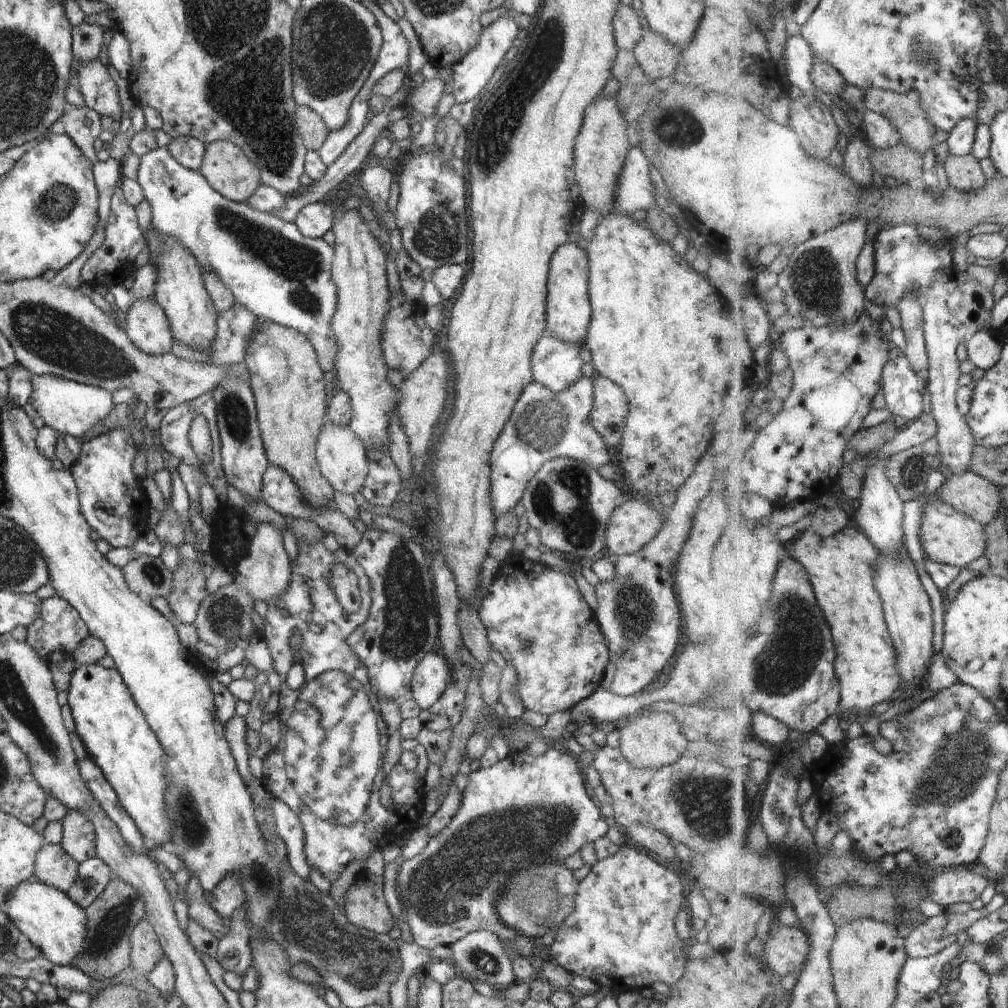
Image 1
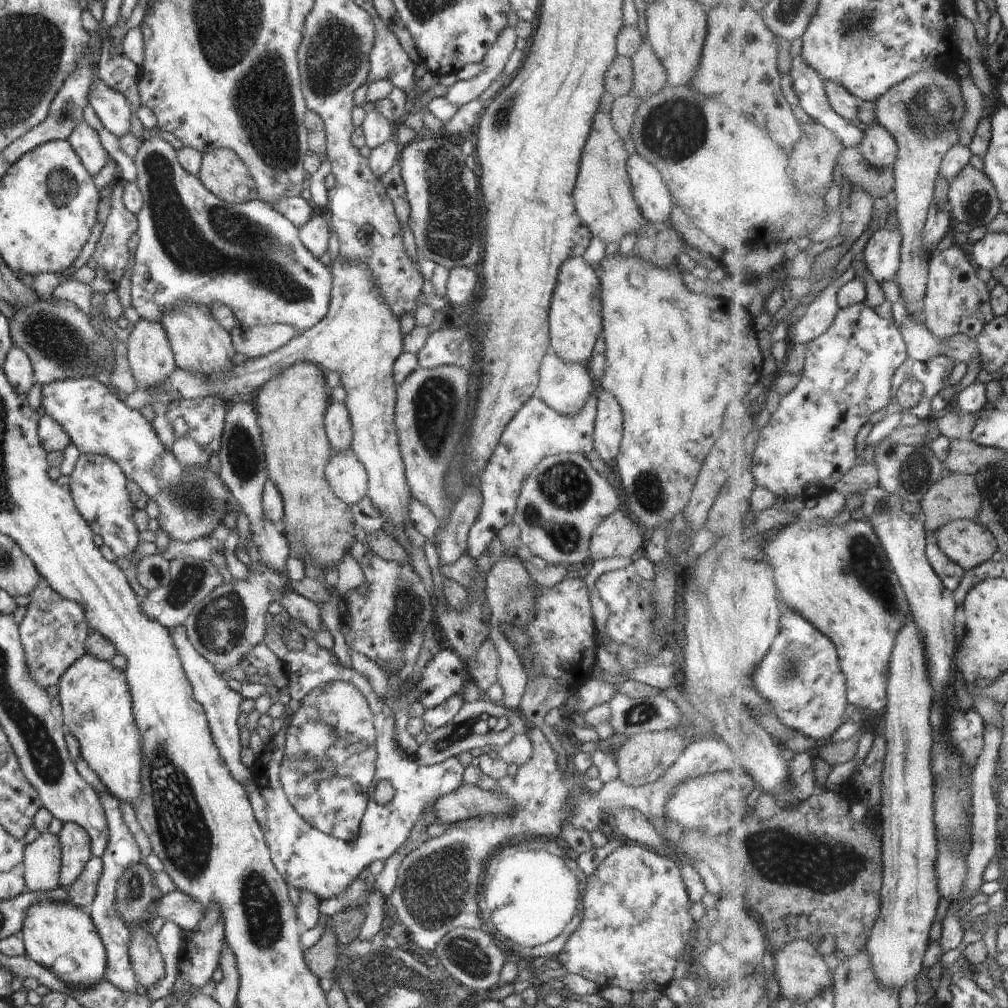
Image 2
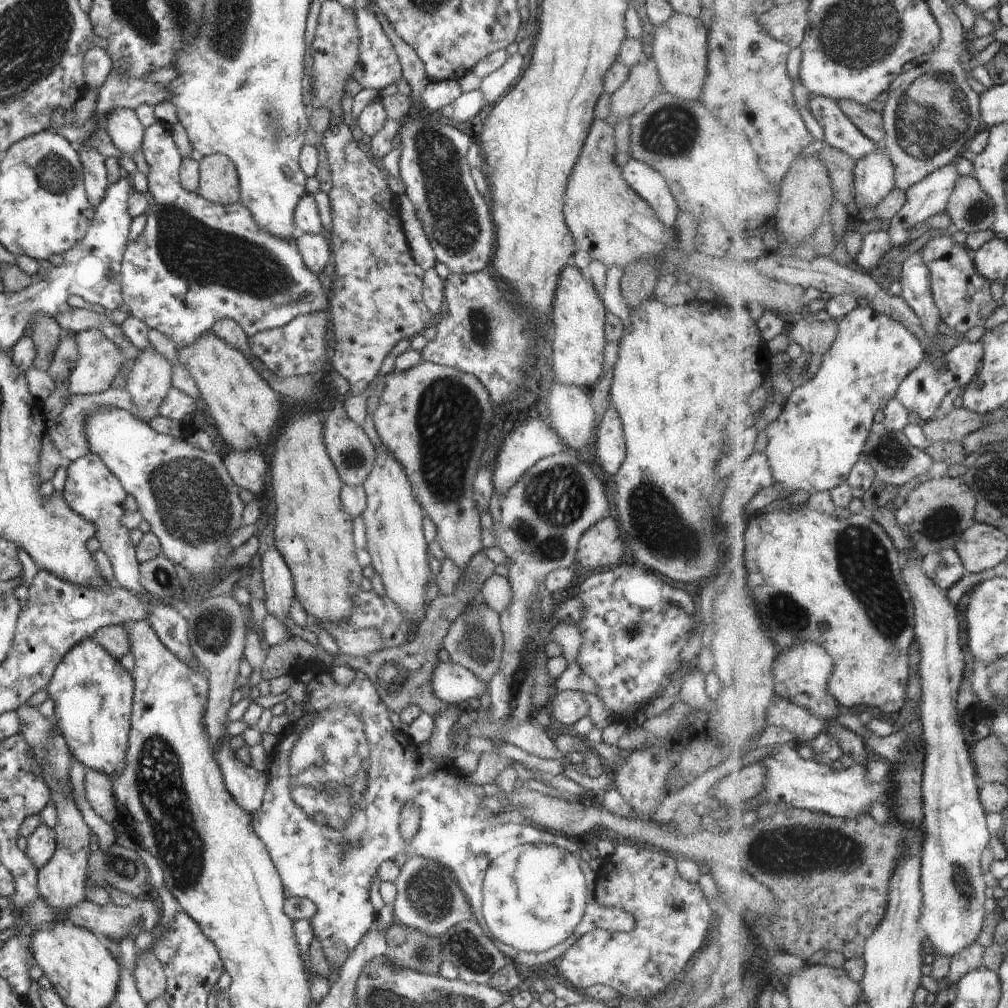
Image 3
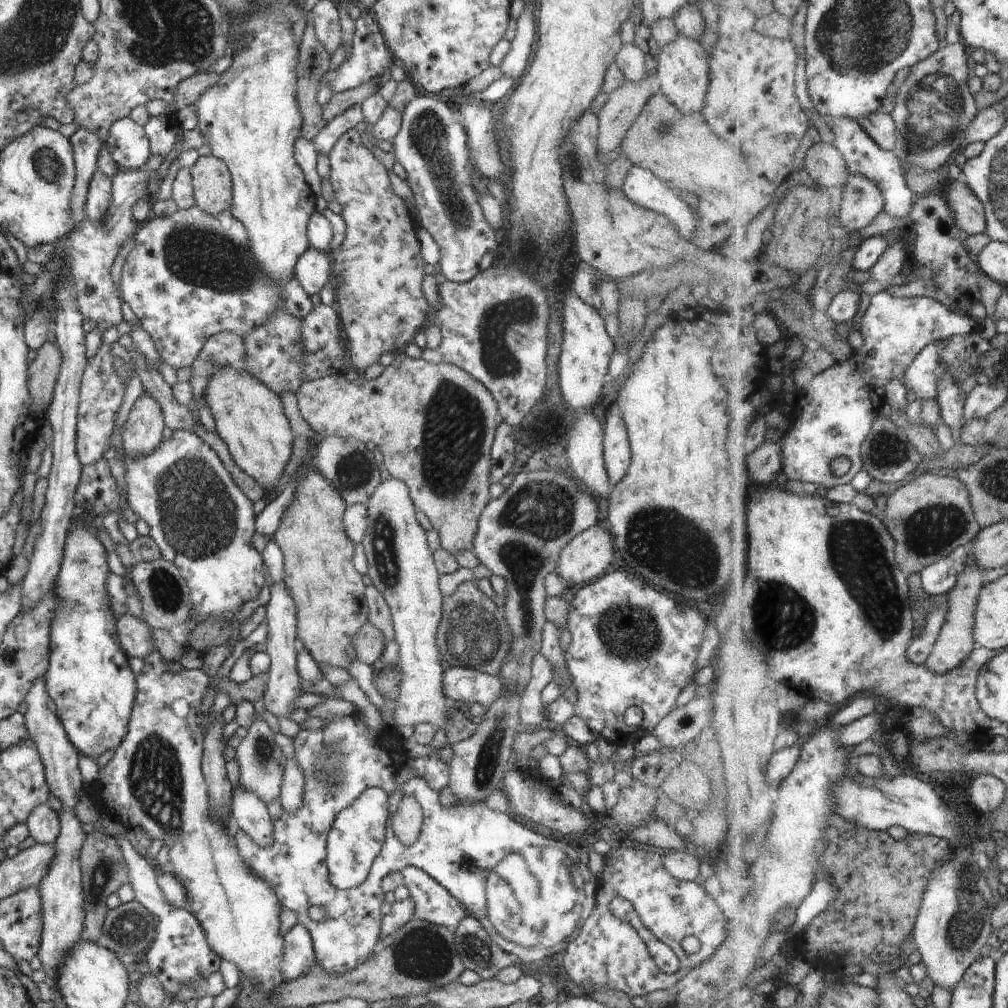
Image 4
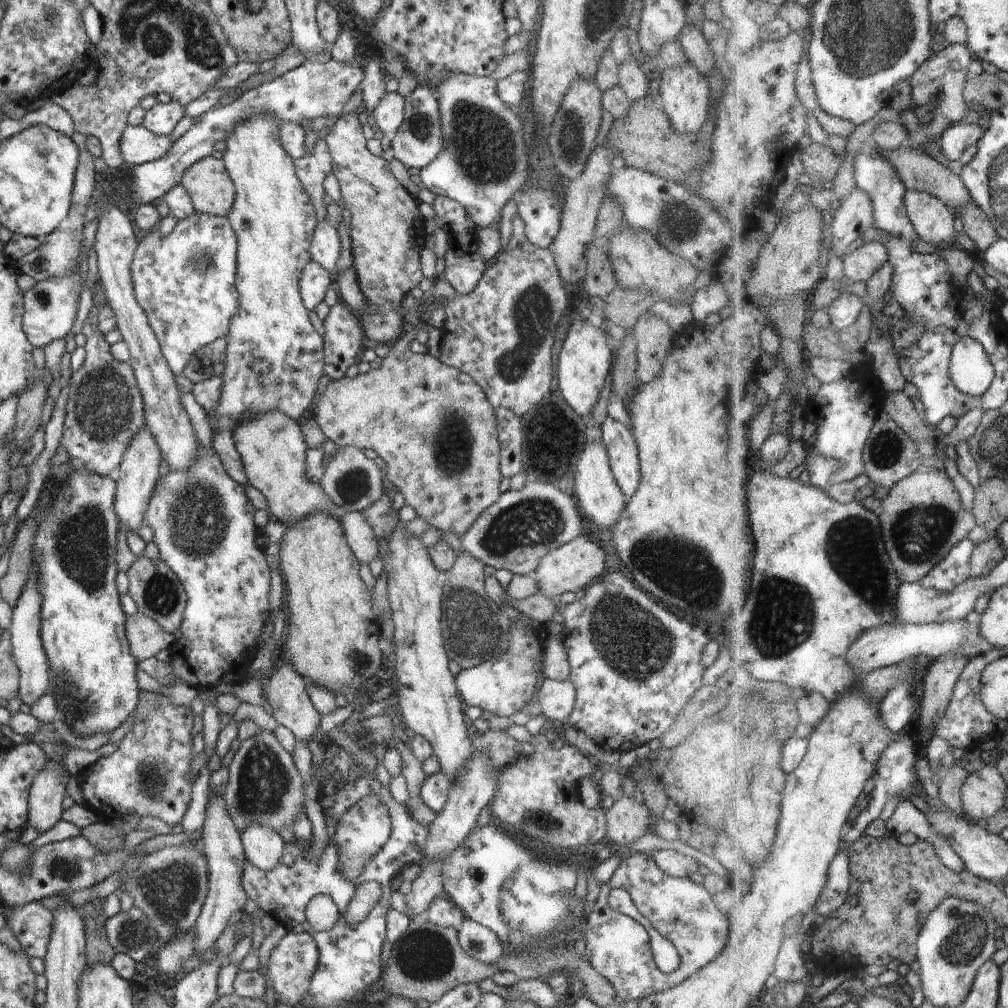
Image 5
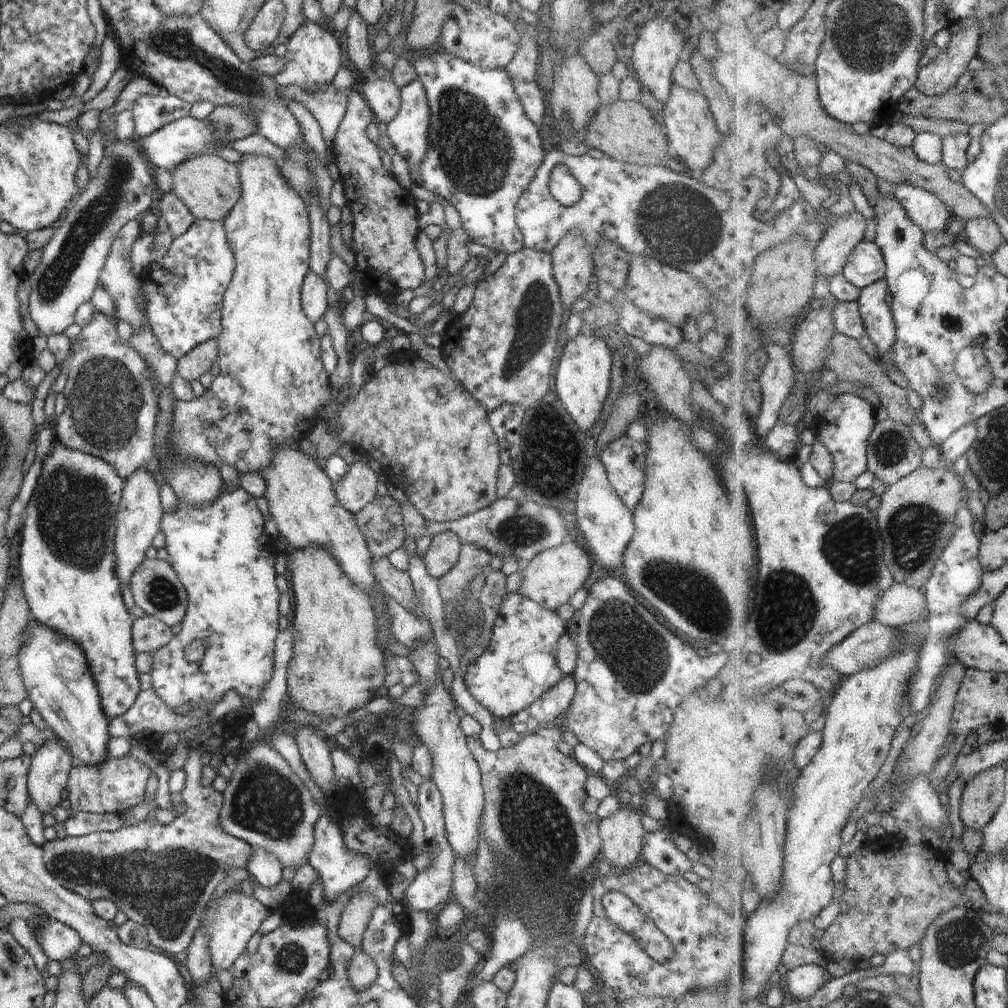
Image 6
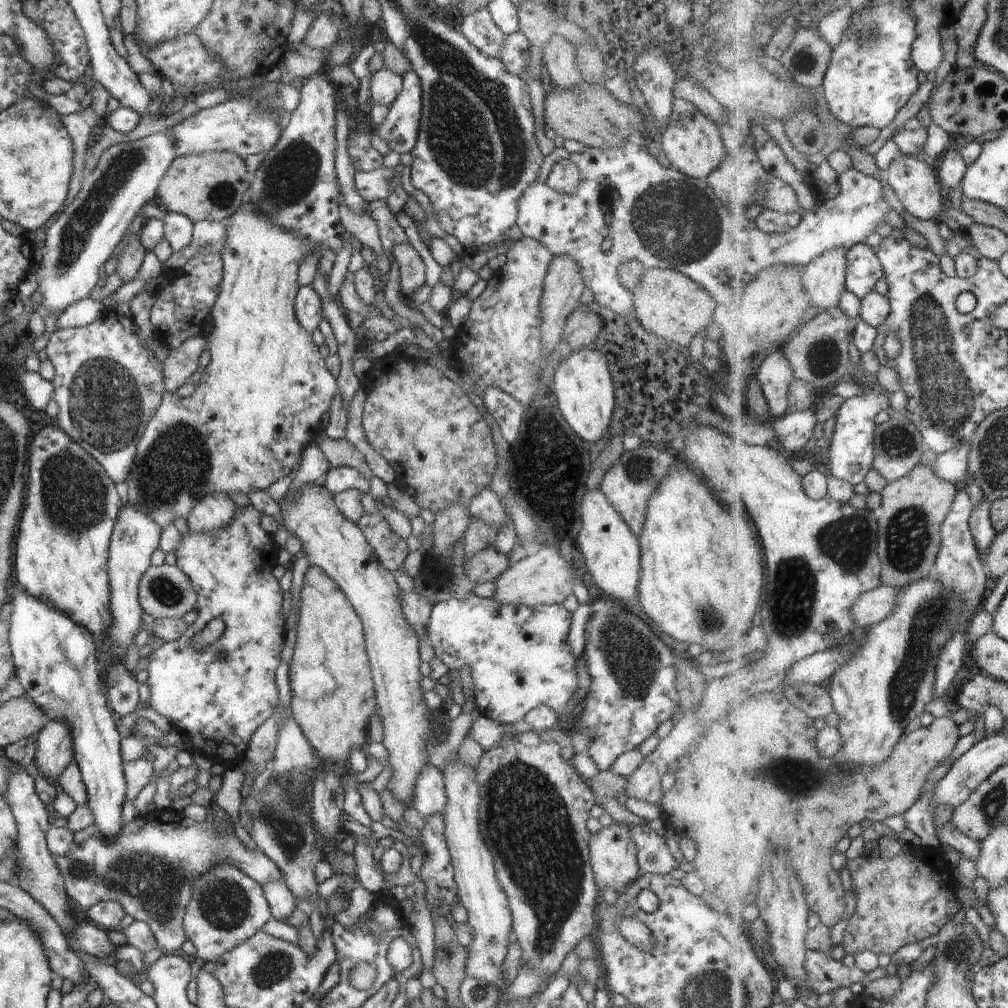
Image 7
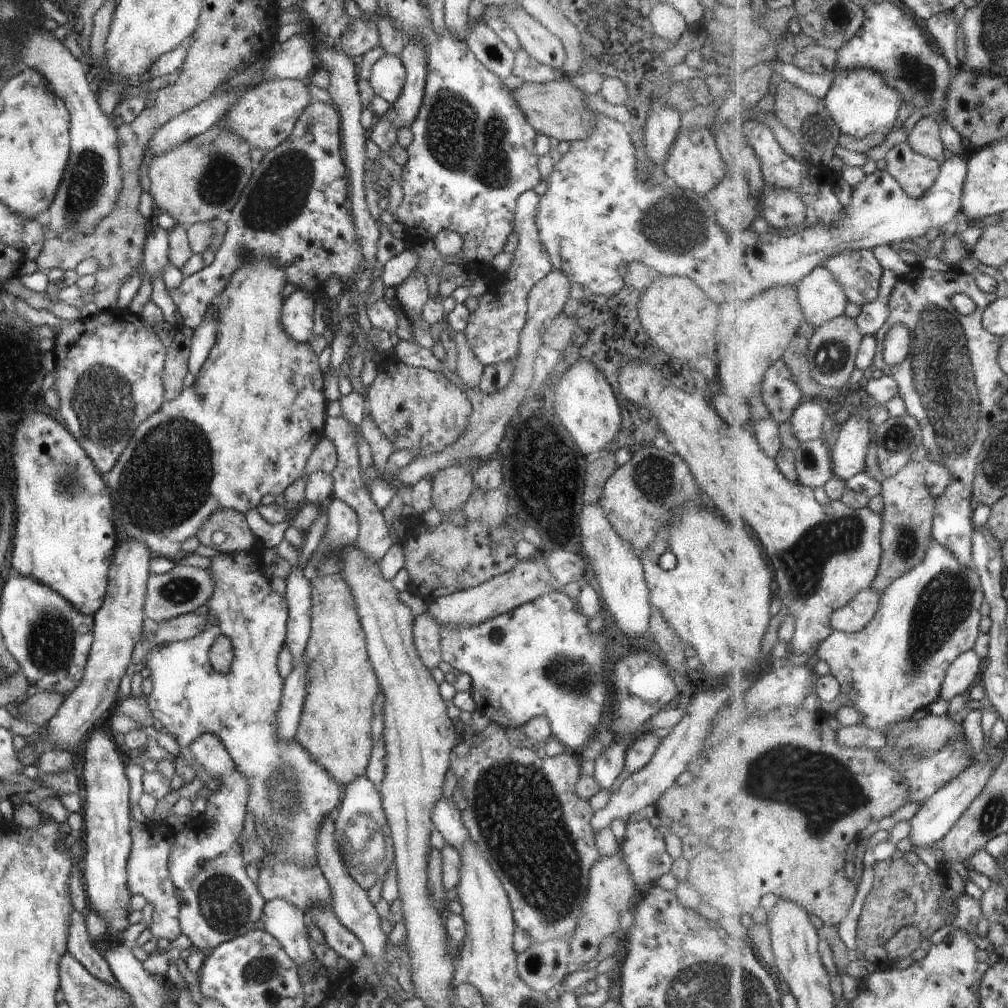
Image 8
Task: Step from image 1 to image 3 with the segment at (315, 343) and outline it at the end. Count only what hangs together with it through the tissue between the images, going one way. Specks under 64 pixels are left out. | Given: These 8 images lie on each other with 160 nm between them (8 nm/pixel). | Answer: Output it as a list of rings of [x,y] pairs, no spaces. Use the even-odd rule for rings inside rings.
[[[156,122],[152,126],[144,129],[142,139],[142,154],[144,154],[148,164],[148,192],[152,195],[153,201],[149,204],[146,213],[146,225],[143,232],[132,243],[127,244],[121,262],[121,291],[123,302],[130,307],[130,314],[139,318],[147,324],[150,329],[158,330],[162,334],[166,334],[176,344],[176,349],[192,344],[195,338],[198,338],[203,332],[210,331],[217,320],[221,318],[229,318],[236,321],[238,326],[247,336],[252,336],[260,331],[275,329],[291,320],[301,316],[306,316],[320,311],[328,312],[330,291],[325,290],[318,279],[318,275],[314,274],[305,264],[298,250],[295,239],[286,240],[282,237],[272,236],[268,231],[260,228],[254,220],[252,213],[240,201],[230,203],[229,205],[221,205],[213,203],[204,197],[201,197],[198,192],[187,191],[180,182],[179,168],[181,167],[181,154],[172,139],[172,128],[166,123]]]

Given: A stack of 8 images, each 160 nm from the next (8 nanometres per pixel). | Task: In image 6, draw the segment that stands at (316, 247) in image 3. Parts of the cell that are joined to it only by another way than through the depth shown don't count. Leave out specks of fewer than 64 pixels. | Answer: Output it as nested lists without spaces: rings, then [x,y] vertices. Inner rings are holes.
[[[308,271],[301,286],[301,303],[306,316],[315,324],[328,310],[327,282],[319,274]]]

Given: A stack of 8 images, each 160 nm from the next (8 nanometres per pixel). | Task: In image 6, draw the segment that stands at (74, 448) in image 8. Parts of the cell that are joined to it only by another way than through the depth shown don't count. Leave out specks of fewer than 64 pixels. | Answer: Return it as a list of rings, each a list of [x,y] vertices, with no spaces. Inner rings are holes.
[[[54,440],[51,450],[37,478],[36,488],[32,492],[32,496],[26,506],[26,520],[22,524],[22,541],[20,546],[20,565],[17,566],[20,576],[22,576],[21,587],[25,594],[32,619],[40,623],[46,628],[56,631],[59,635],[70,639],[82,648],[83,655],[85,656],[87,665],[89,666],[92,678],[96,683],[98,694],[100,695],[100,708],[107,716],[108,720],[121,717],[130,707],[134,704],[136,697],[140,690],[139,673],[134,666],[135,657],[137,653],[133,647],[131,639],[131,626],[133,625],[133,617],[122,601],[122,593],[120,591],[121,580],[117,578],[116,570],[116,555],[114,552],[114,539],[116,530],[117,510],[120,499],[122,498],[122,480],[121,476],[105,461],[99,459],[97,456],[82,452],[75,451],[65,447],[62,443]]]

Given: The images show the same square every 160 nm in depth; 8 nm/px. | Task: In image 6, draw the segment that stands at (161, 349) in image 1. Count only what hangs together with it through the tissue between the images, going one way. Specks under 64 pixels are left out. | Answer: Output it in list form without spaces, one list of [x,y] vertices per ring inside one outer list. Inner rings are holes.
[[[136,469],[125,479],[126,483],[123,485],[115,522],[114,552],[117,558],[115,570],[117,578],[122,583],[128,584],[136,567],[146,558],[145,552],[152,546],[152,539],[160,531],[159,524],[163,508],[160,505],[161,487],[149,469]]]

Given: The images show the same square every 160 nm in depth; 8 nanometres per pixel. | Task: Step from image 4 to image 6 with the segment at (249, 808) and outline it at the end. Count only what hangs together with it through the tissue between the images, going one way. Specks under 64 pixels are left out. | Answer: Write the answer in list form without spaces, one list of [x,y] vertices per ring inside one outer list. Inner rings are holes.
[[[252,848],[247,858],[246,870],[261,886],[272,888],[269,896],[275,893],[274,886],[282,880],[282,869],[283,866],[279,863],[278,858],[263,848]]]

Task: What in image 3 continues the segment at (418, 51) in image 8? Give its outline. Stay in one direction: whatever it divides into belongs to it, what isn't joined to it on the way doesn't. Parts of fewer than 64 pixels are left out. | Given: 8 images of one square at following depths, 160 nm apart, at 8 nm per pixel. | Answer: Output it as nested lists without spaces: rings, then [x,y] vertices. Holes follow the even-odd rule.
[[[438,111],[408,115],[401,122],[399,132],[404,146],[399,160],[399,175],[437,262],[446,264],[456,274],[477,273],[486,269],[496,234],[490,210],[476,189],[470,174],[471,166],[466,159],[468,147],[476,138],[444,124]]]

